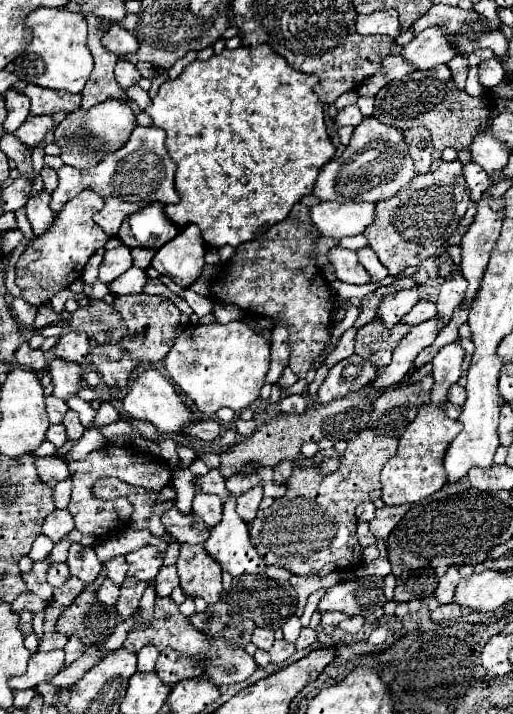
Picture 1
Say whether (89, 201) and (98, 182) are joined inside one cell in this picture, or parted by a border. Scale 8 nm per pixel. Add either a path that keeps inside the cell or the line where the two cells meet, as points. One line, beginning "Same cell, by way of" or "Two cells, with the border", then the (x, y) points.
Two cells, with the border (70, 200), (83, 193), (83, 190), (93, 191), (101, 196), (104, 208), (94, 215), (94, 220)

